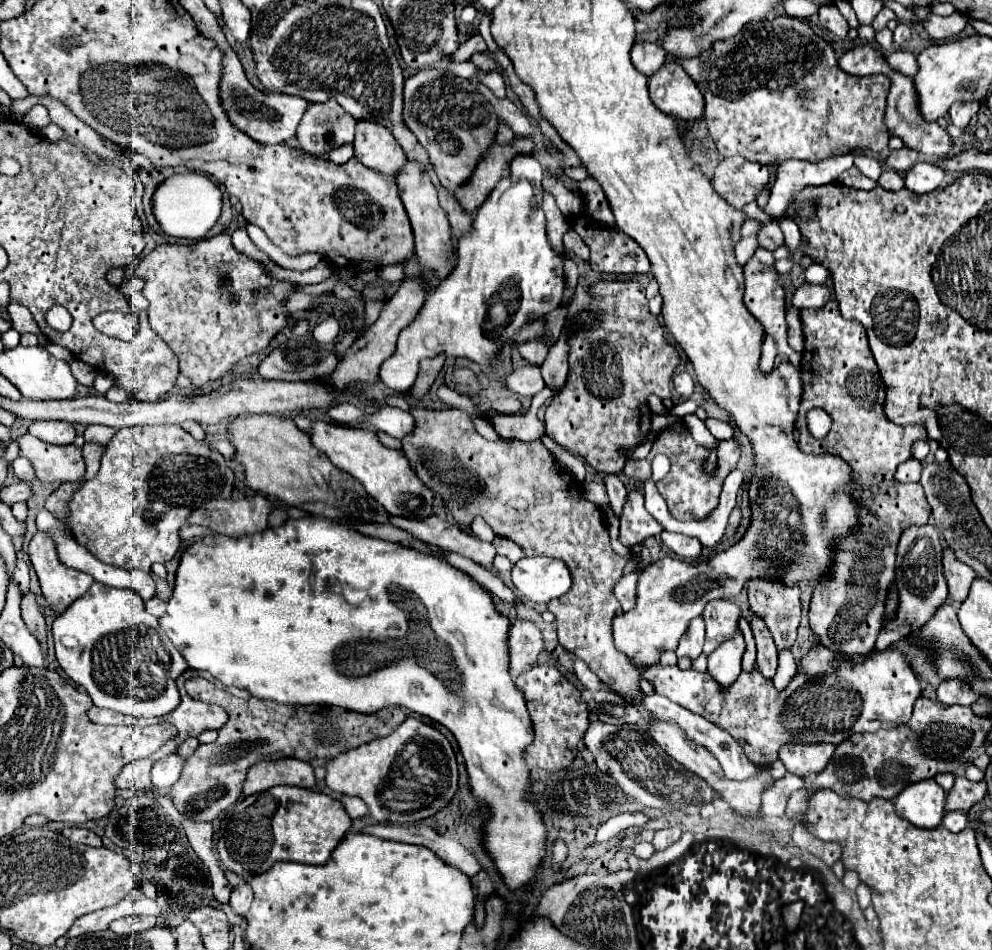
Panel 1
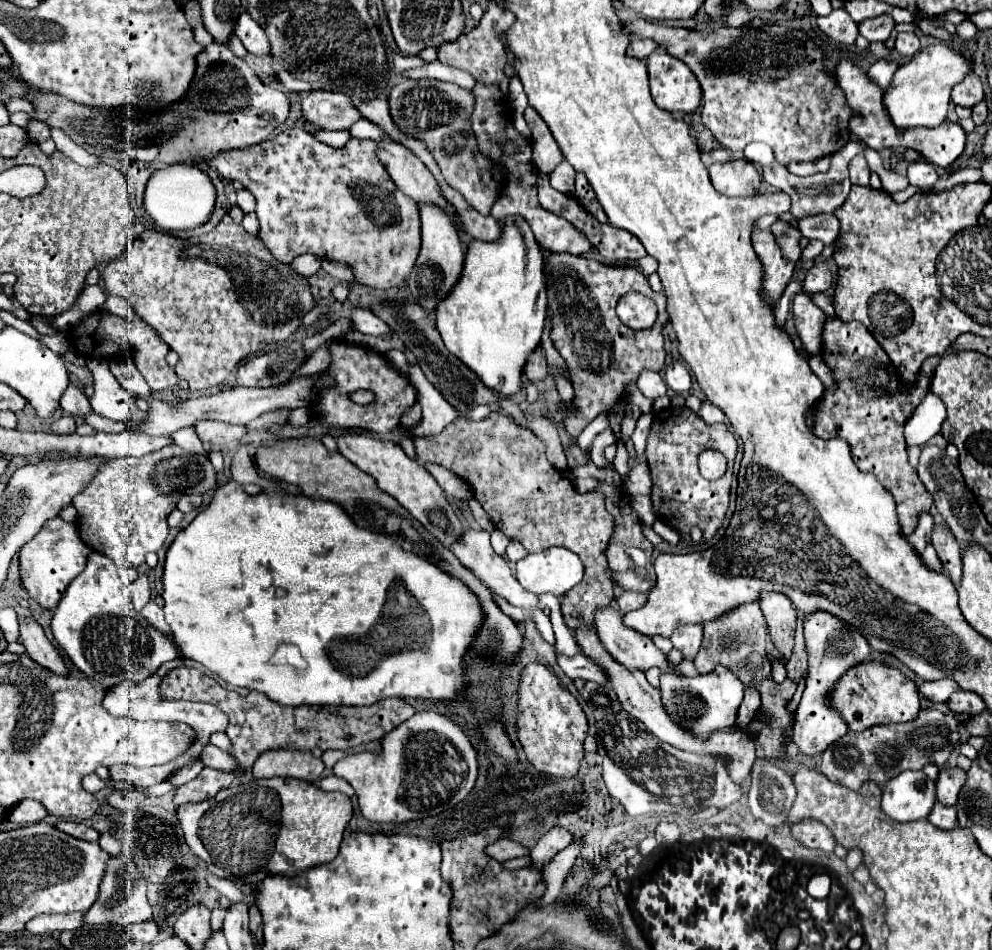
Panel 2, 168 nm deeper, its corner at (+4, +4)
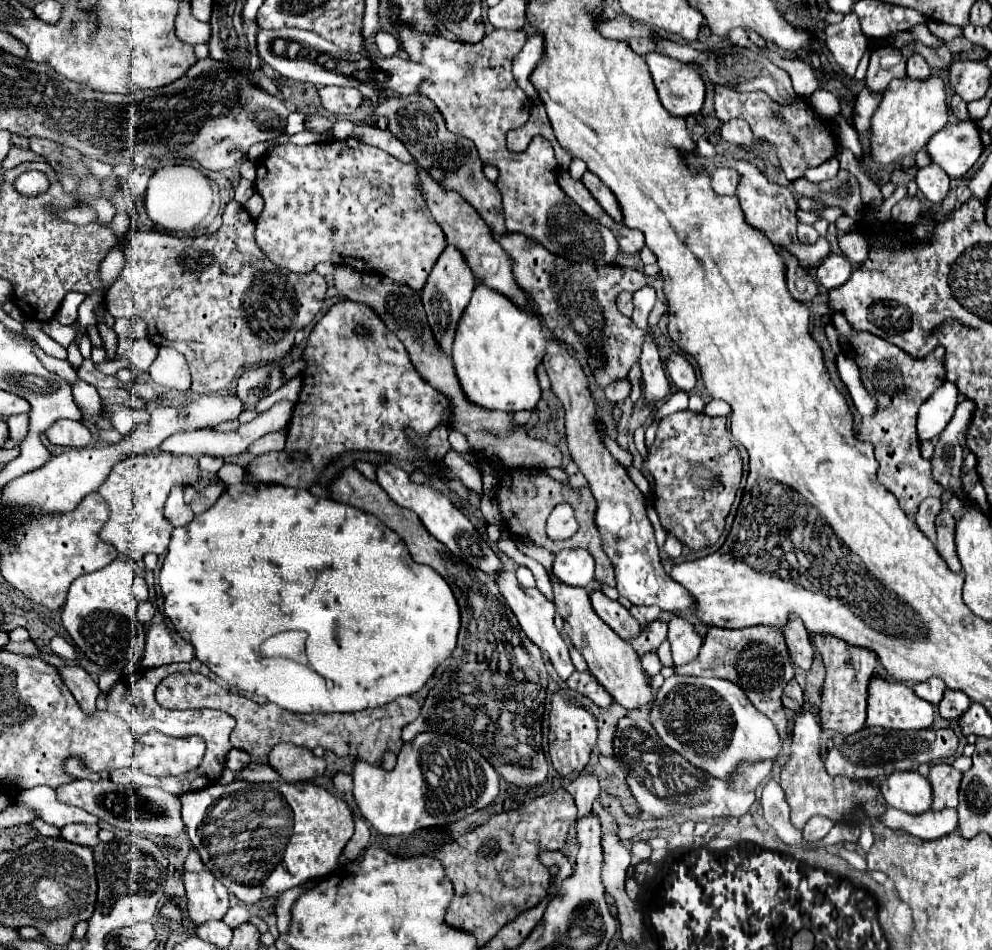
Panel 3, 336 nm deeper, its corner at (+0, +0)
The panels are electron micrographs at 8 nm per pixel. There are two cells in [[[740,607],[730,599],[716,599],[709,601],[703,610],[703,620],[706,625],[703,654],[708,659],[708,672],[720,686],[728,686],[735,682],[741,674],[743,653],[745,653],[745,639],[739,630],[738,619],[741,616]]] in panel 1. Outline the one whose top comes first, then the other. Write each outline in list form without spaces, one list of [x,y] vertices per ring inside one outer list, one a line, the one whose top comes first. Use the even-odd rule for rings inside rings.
[[[730,599],[709,601],[703,610],[703,620],[706,625],[703,654],[709,656],[723,641],[733,636],[741,616],[740,607]]]
[[[737,630],[733,636],[726,639],[707,656],[708,672],[720,686],[728,686],[735,682],[741,674],[743,653],[745,653],[743,632]]]

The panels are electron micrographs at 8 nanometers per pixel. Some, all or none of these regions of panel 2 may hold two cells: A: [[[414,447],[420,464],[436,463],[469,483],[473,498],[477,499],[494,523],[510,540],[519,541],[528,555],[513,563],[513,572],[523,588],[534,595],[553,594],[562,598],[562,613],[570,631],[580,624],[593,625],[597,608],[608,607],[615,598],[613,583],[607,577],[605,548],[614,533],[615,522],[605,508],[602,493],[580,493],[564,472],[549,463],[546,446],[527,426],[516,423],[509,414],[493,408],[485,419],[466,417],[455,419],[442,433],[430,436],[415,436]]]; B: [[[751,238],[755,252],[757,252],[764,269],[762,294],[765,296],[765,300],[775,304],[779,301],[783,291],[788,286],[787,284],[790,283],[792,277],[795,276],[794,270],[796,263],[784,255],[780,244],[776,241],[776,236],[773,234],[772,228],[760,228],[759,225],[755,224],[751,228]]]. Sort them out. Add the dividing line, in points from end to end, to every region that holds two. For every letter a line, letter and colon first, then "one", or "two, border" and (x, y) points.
A: two, border (528, 554), (560, 545), (569, 548), (580, 558), (584, 567), (583, 576), (562, 598)
B: one

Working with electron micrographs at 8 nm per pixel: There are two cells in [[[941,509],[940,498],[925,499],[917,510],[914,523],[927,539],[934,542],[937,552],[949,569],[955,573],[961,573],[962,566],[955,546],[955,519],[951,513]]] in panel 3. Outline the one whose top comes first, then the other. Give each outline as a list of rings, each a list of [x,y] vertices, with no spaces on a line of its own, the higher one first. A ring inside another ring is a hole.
[[[929,497],[921,502],[914,519],[914,523],[917,524],[921,533],[932,542],[936,541],[935,521],[941,509],[941,499]]]
[[[940,511],[936,521],[936,541],[934,545],[941,555],[941,558],[947,563],[949,569],[955,573],[962,572],[962,566],[958,559],[955,546],[956,523],[952,514],[948,511]]]

